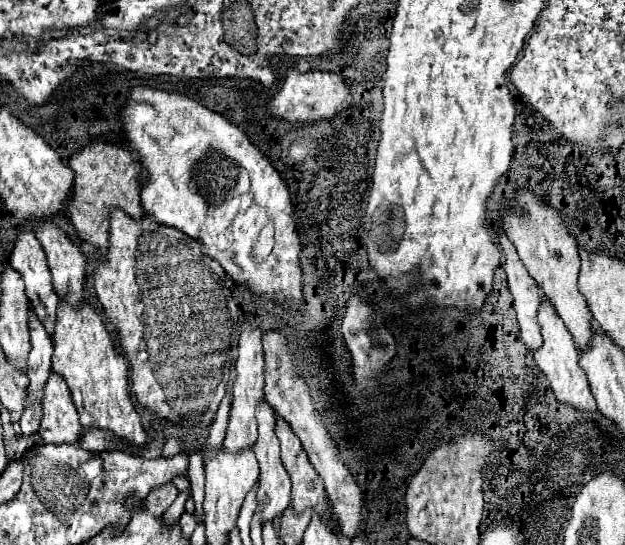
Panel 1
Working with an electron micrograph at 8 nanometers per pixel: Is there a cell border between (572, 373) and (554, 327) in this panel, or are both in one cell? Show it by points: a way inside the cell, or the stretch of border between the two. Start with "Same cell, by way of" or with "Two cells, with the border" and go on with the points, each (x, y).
Same cell, by way of (563, 351)

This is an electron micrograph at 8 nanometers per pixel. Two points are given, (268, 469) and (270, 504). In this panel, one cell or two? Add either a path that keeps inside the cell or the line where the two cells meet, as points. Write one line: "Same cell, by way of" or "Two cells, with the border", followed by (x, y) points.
Same cell, by way of (273, 503)

